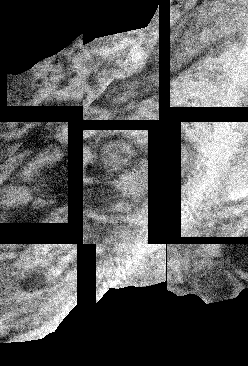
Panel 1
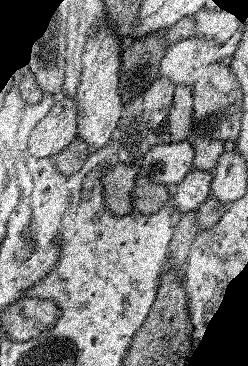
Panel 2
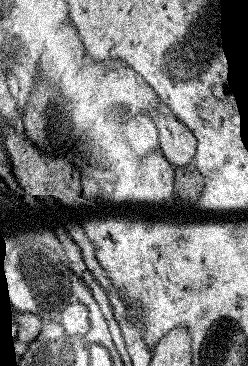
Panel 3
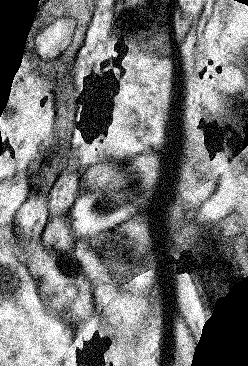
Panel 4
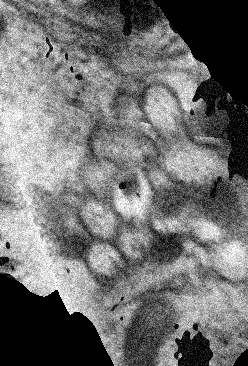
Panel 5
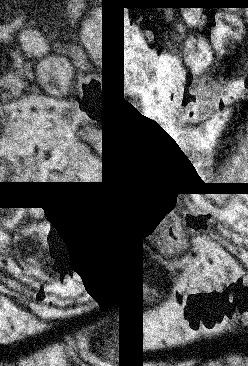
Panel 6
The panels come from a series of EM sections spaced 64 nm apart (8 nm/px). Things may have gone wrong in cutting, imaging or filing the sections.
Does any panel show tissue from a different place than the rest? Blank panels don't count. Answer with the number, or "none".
none

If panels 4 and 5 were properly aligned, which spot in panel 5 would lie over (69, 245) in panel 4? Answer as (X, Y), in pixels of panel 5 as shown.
(152, 237)

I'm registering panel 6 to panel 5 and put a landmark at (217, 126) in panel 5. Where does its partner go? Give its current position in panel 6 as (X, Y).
(110, 346)

